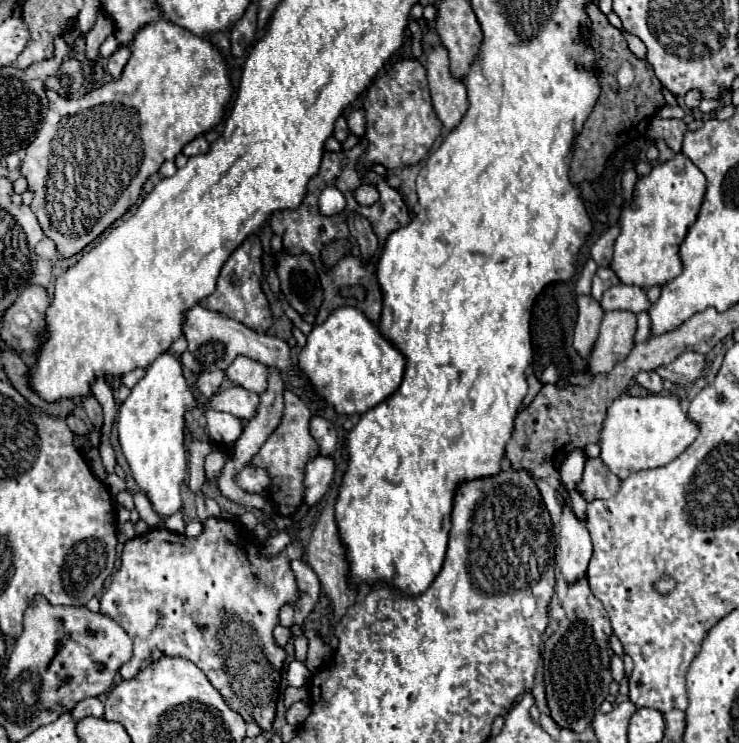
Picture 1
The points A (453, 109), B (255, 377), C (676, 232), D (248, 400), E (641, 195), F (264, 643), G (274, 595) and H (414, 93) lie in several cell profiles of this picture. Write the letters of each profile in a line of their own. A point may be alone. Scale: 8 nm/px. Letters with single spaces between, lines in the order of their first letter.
A
B
C E
D
F G
H

